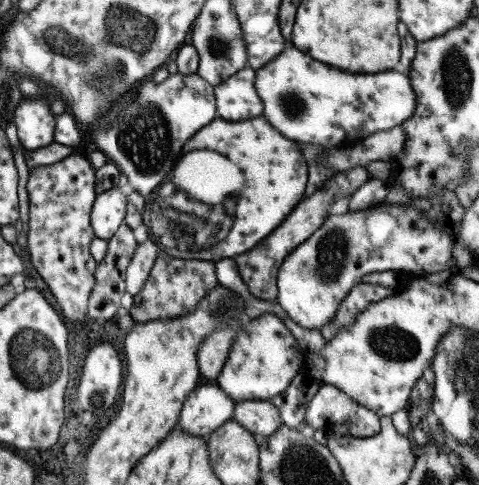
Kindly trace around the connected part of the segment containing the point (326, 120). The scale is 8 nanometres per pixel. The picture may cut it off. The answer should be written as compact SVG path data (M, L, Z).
M292 45L285 47L273 60L255 70L254 89L261 102L263 118L285 138L321 147L336 147L352 143L375 131L389 130L412 115L415 95L408 77L395 69L378 73L350 73L313 60Z

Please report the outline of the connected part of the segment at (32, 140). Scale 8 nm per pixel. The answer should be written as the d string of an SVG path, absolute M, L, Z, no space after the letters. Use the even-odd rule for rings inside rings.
M46 97L23 98L15 107L13 121L20 146L24 151L44 148L54 142L55 115L51 114Z

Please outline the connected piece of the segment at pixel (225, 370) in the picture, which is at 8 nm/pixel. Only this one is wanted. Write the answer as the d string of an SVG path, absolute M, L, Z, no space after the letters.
M263 313L240 326L215 385L232 401L267 401L280 394L300 373L304 352L274 313Z

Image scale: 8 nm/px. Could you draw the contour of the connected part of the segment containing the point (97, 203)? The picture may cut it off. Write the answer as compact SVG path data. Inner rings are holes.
M117 185L95 195L90 210L90 225L94 236L109 240L118 226L124 222L128 197L124 196Z

